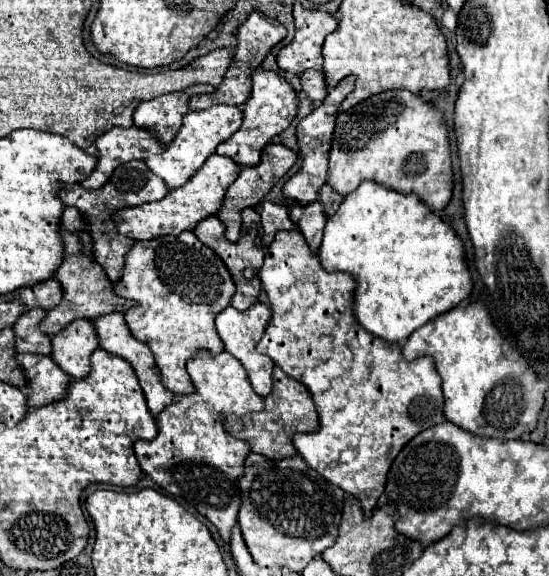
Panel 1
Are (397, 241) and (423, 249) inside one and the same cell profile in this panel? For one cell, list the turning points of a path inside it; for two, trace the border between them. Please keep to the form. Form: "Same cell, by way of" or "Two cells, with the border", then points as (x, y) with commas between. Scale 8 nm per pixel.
Same cell, by way of (408, 246)

